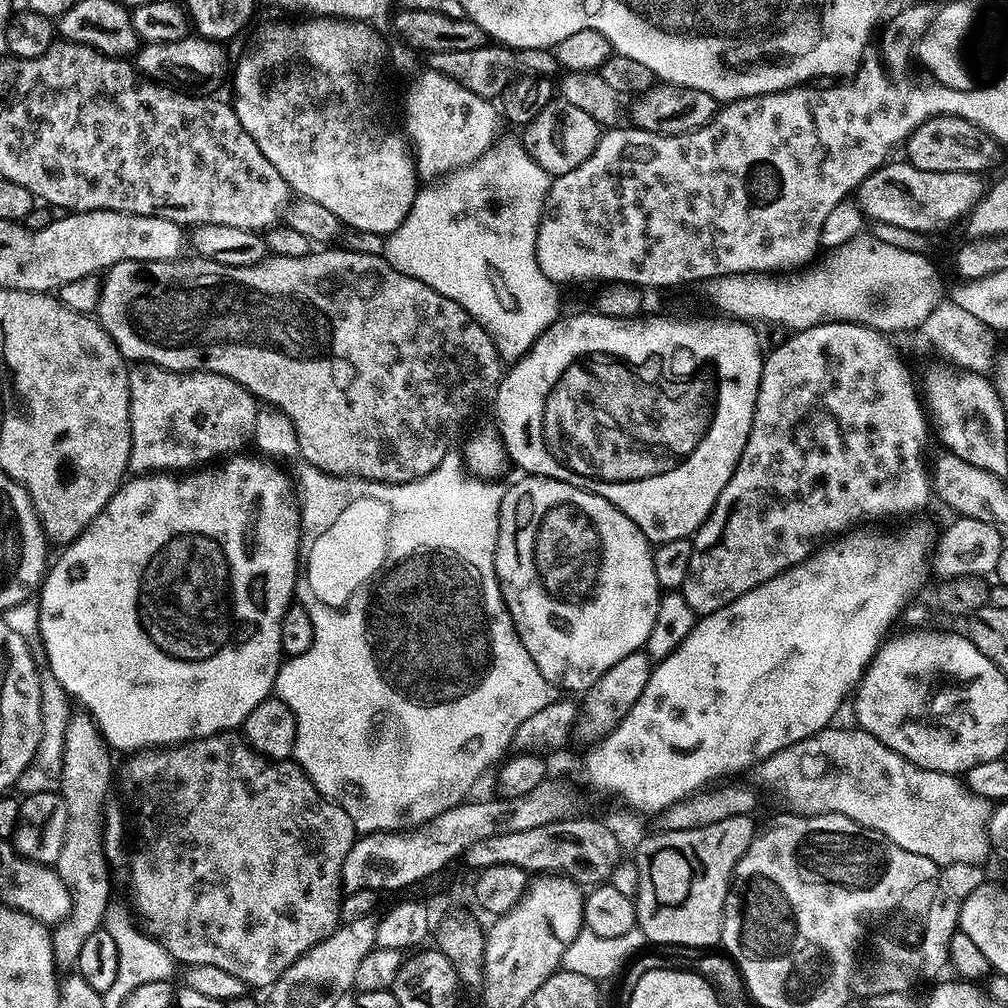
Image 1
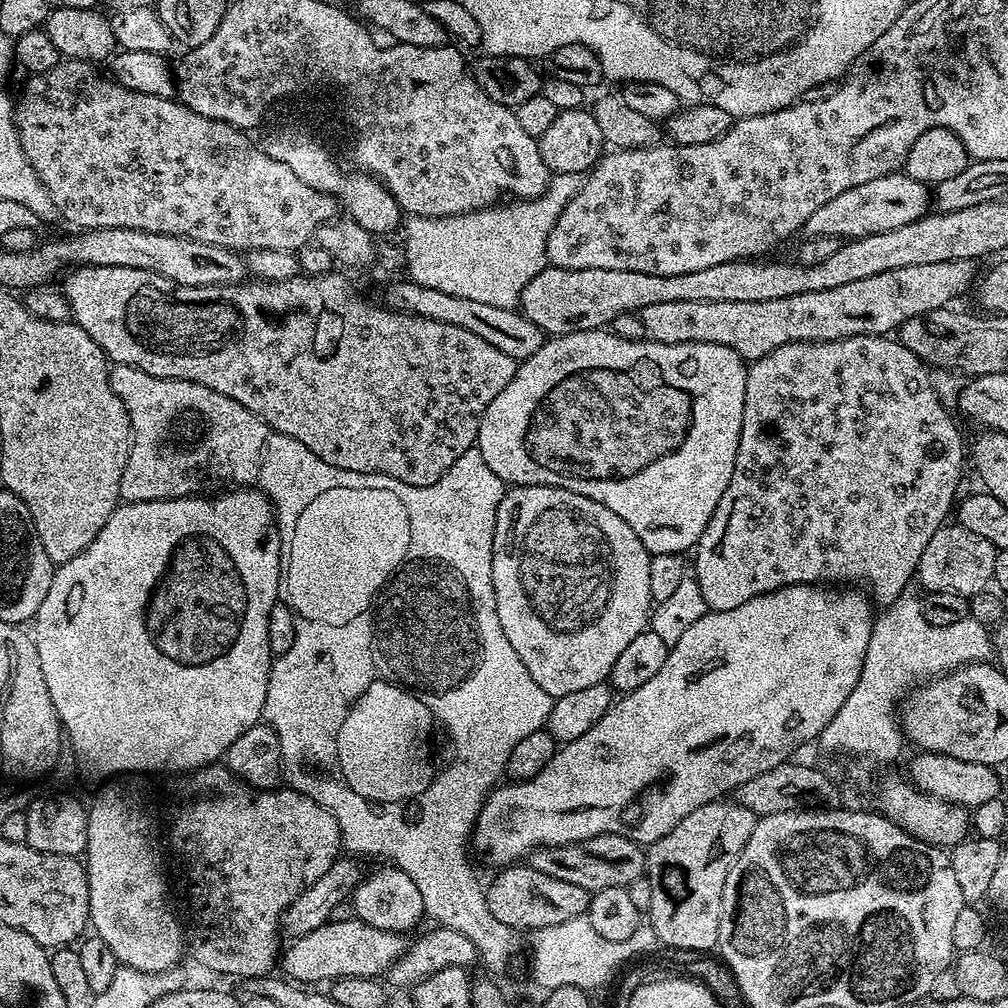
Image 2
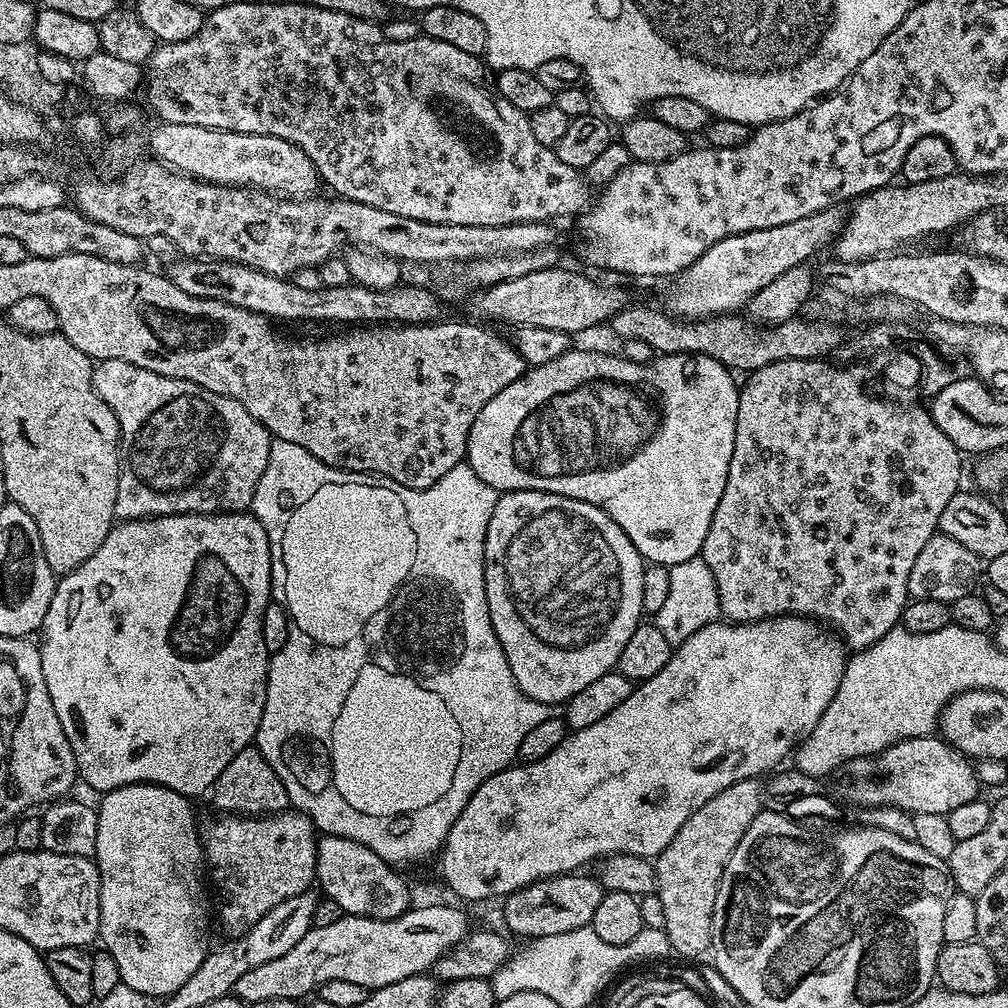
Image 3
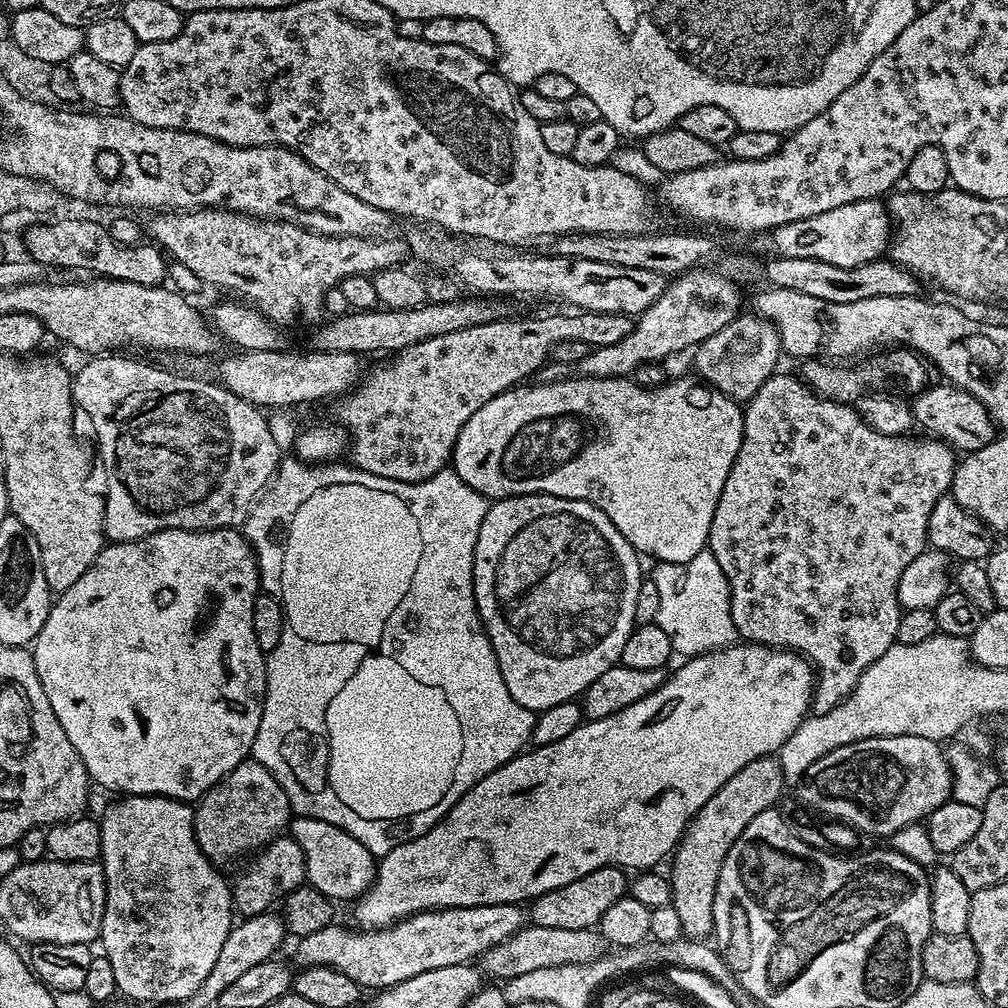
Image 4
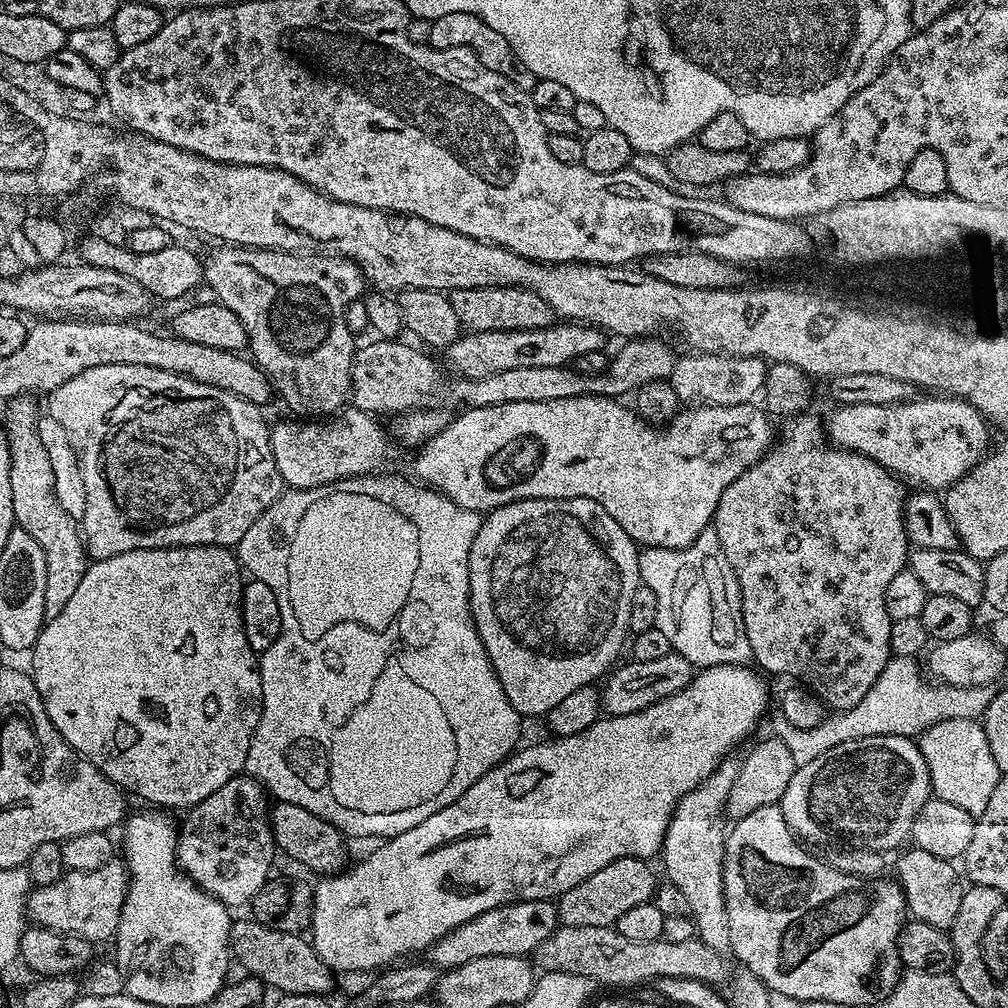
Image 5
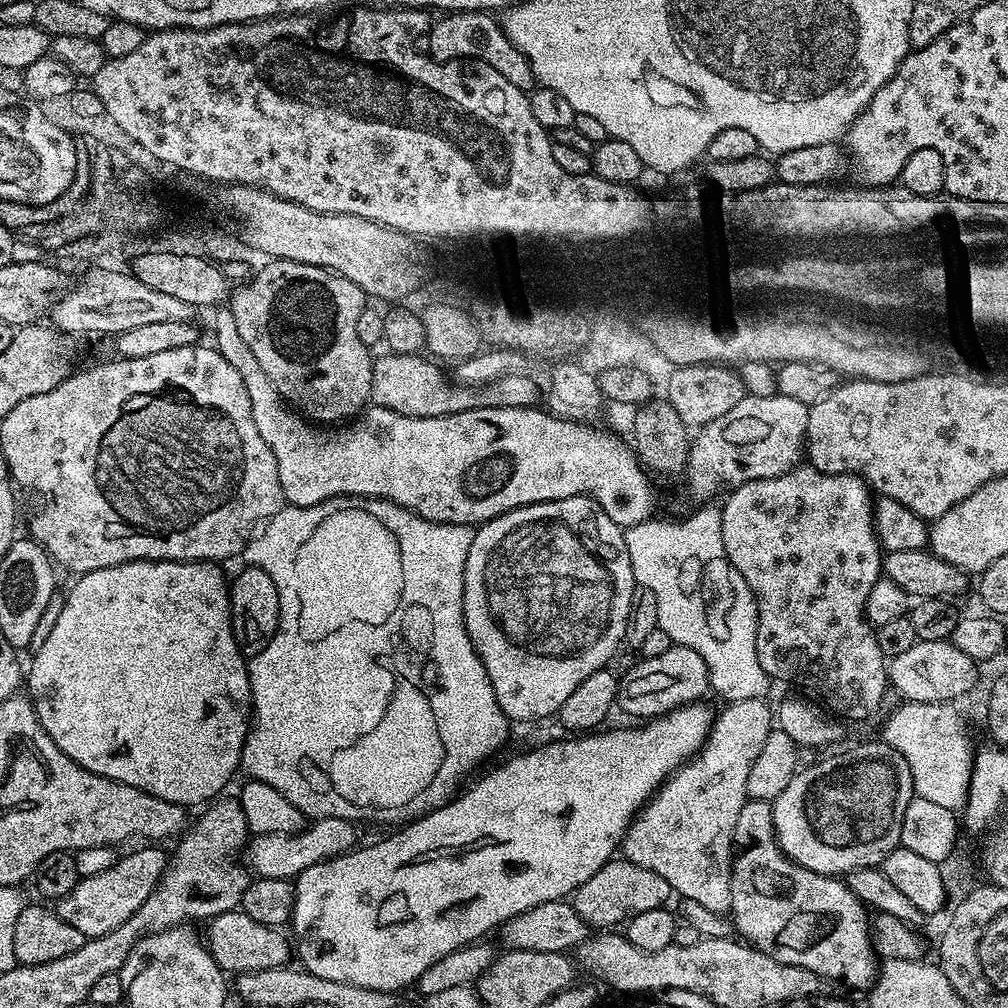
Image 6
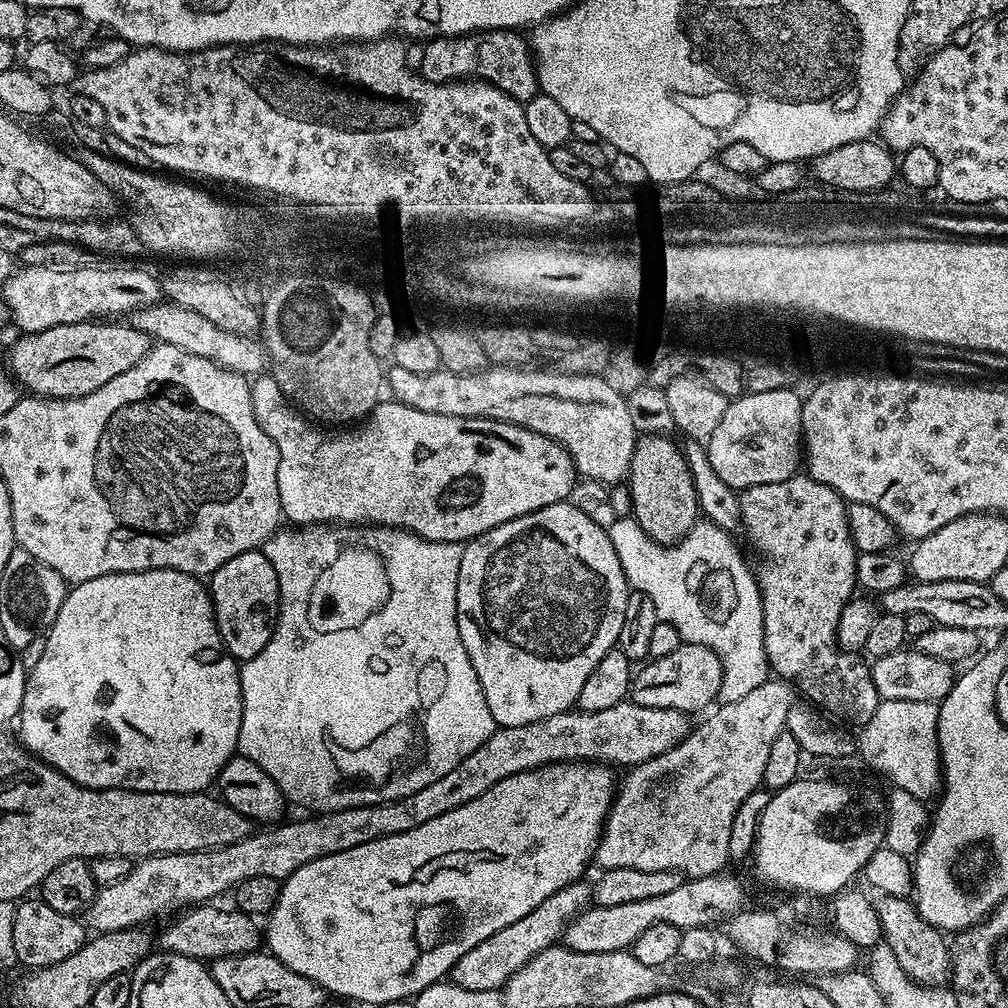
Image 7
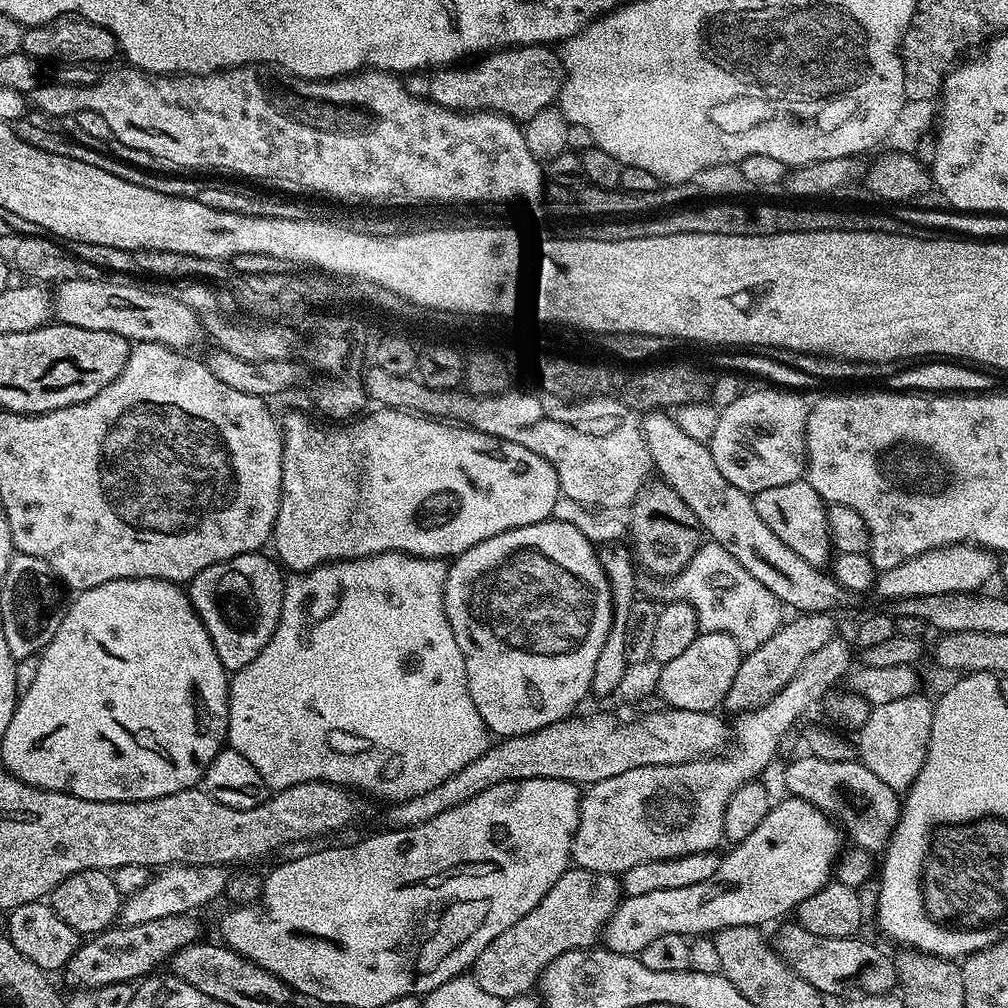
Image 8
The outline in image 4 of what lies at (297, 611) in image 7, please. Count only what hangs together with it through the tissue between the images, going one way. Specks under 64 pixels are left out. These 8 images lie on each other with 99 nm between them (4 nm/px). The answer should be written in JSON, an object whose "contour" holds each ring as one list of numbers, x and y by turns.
{"contour":[[299,458,291,459,281,459,271,484,252,505,242,525,244,535,256,551,263,591,278,594,284,611,282,642,266,656,266,698,250,756,278,778,278,786,286,790,296,816,323,818,330,826,338,826,358,838,366,850,379,858,394,850,394,846,426,834,482,777,525,751,532,739,537,713,518,706,510,698,474,598,474,546,478,542,478,530,482,530,482,518,486,518,490,507,489,497,466,486,451,467,443,468,428,480,407,484,366,474,344,462,310,464]]}

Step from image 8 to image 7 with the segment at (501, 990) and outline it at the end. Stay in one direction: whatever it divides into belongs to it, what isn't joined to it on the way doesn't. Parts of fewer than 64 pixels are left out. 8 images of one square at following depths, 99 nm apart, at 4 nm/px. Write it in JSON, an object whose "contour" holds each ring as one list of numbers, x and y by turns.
{"contour":[[577,882,558,890,558,894,550,894,550,898,546,898,542,906,530,910,526,918,518,918,518,922,498,930,498,934,490,934,490,938,478,942,478,946,466,950,466,954,462,954,452,968,451,983,465,990,500,992,505,982,518,974,518,970,522,970,522,966,534,958,534,954,542,954,542,950,553,947,561,939,566,925,593,903,593,885,584,883]]}

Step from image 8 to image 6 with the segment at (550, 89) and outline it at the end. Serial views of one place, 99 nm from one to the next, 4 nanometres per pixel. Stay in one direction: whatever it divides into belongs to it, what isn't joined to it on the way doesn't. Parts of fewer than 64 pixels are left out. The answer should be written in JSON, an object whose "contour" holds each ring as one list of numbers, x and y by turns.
{"contour":[[449,12,441,15,439,19,440,21,433,28,431,25,426,32,426,52,432,59,439,64,451,60,481,60,494,66,494,70,498,70,498,74,502,74,506,82,514,82,514,86,518,86,523,92,533,91,534,77,530,62,510,42,501,21,495,15,486,12]]}

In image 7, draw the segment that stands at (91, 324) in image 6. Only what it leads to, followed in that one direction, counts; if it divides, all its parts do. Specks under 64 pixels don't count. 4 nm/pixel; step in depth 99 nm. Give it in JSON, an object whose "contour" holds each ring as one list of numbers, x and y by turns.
{"contour":[[171,302,152,304,149,308,140,308,131,313,130,323,152,337,153,341,178,346,178,350,186,350,186,354,198,354,198,358,206,358,245,378,255,378,269,367,268,353,259,339,230,334,230,330,214,326,210,318,202,318,202,314,194,314,194,310,186,310,186,306]]}

